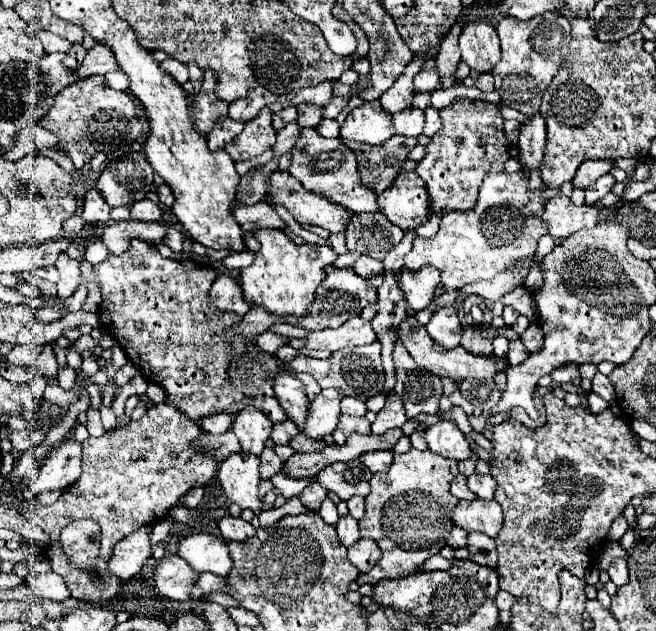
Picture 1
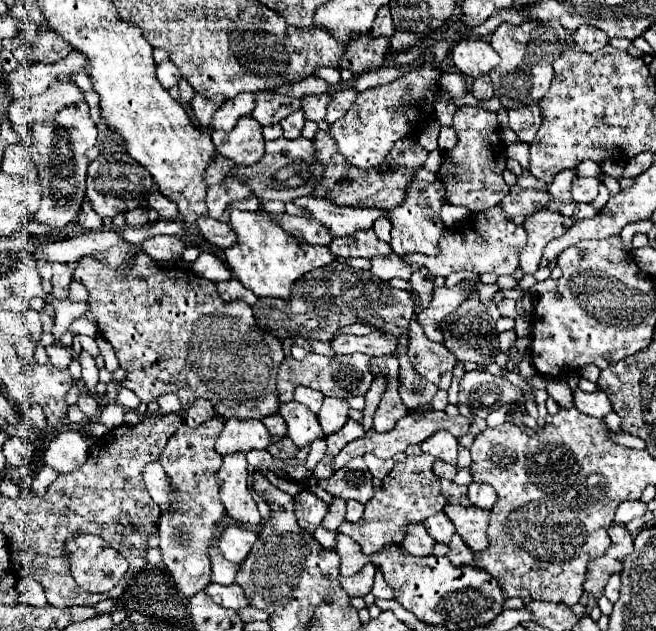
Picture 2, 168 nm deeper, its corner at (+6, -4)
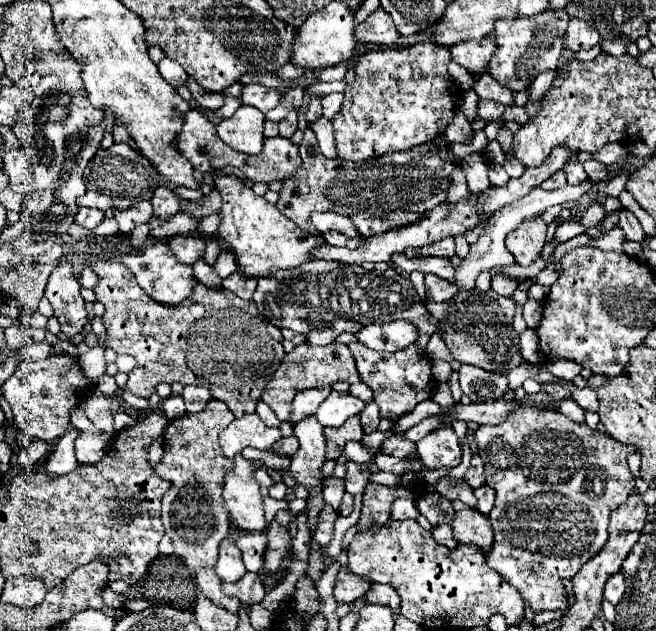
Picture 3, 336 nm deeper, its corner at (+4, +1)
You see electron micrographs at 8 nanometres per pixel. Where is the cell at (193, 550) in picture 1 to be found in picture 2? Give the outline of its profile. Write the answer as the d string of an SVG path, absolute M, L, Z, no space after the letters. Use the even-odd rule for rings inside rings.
M217 546L209 548L209 556L211 556L211 580L221 584L221 586L229 586L235 582L235 574L239 572L239 566L225 560L225 556L221 556L221 550Z

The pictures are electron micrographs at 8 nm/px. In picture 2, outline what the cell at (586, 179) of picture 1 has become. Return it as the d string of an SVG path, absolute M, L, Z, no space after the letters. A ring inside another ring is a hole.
M565 170L565 172L559 172L553 180L553 184L547 188L549 194L555 198L555 200L569 200L571 198L571 182L575 178L575 170Z

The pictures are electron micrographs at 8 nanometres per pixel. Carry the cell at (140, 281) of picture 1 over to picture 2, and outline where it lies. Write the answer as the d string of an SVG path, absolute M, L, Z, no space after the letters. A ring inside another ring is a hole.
M145 254L137 256L129 276L105 268L91 256L85 256L77 262L73 276L89 290L89 304L97 318L99 334L113 344L119 368L127 372L125 380L121 382L123 388L135 392L143 404L155 402L165 392L173 392L181 400L183 410L187 410L193 400L205 398L213 404L215 414L225 420L261 420L279 410L275 374L285 354L279 338L257 328L249 304L225 304L211 280L201 276L197 278L189 268L183 266L159 268L153 264L153 258Z

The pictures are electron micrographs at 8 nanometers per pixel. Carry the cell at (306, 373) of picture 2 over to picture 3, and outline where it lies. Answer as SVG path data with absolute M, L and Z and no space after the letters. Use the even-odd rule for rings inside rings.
M311 343L297 345L291 353L285 353L279 369L275 371L273 379L267 383L261 399L275 411L275 415L281 421L289 421L291 415L291 401L297 391L303 389L315 389L321 385L331 385L337 381L347 381L347 383L357 383L361 381L357 367L355 367L355 357L347 349L347 345L341 343L329 343L325 347L315 347Z

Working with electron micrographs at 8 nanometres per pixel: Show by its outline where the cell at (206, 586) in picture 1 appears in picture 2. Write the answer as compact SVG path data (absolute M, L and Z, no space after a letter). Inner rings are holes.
M209 584L205 588L205 592L223 608L233 608L233 610L241 610L245 606L249 606L249 600L243 592L241 586L231 584L231 586L221 586L221 584Z

